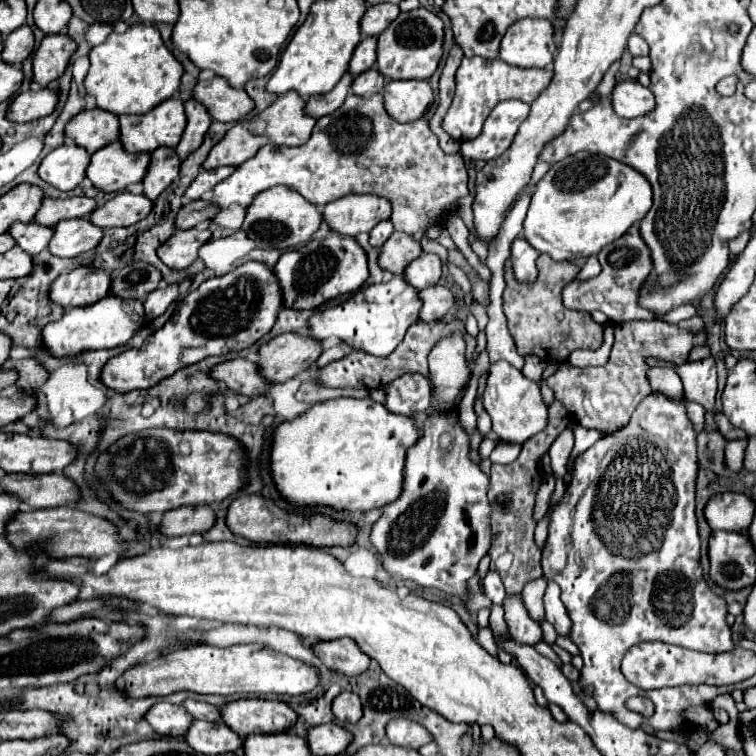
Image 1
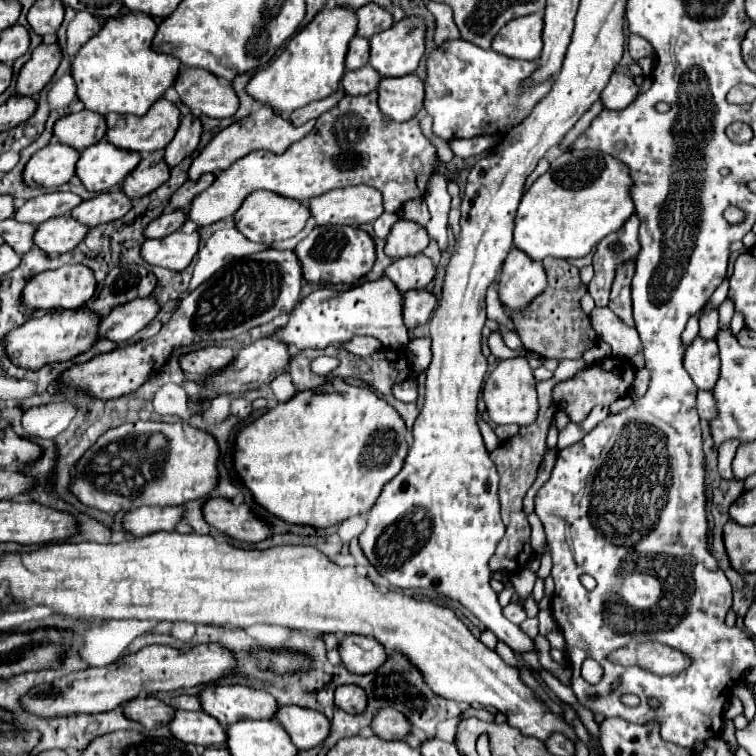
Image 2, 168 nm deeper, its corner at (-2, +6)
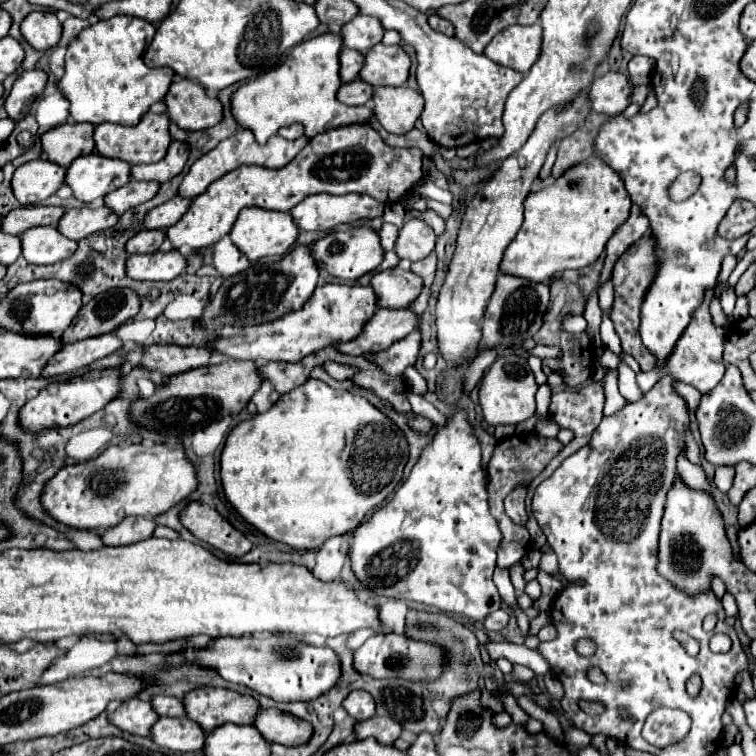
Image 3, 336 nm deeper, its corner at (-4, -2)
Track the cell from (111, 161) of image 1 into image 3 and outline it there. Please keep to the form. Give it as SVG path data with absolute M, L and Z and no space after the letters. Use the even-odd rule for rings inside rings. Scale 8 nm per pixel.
M87 154L67 166L65 184L73 190L73 196L81 202L105 198L109 192L129 182L129 164L121 160L103 160L103 156Z

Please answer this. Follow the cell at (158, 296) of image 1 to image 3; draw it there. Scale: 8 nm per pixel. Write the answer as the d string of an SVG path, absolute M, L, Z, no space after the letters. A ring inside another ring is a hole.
M103 334L91 340L81 340L79 344L71 344L67 348L59 348L59 352L51 356L47 366L43 368L41 378L69 374L71 370L79 370L99 358L117 352L121 346L121 340L117 340L113 334Z

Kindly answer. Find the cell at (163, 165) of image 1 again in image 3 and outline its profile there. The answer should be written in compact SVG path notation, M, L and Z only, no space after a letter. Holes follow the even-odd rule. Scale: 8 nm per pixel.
M129 180L123 188L105 196L105 206L111 208L115 214L123 214L129 208L135 208L135 206L151 200L151 196L155 196L157 190L159 190L159 184Z

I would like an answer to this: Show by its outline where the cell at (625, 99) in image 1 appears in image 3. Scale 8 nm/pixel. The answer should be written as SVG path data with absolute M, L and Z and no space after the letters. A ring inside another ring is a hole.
M607 72L589 88L591 110L607 116L621 114L629 106L629 92L629 80L621 72Z

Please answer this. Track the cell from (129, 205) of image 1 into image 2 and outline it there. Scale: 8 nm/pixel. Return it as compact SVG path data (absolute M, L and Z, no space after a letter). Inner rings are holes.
M117 188L117 190L101 192L91 200L85 200L81 206L77 206L71 212L71 216L77 218L81 224L99 226L123 218L131 208L133 208L133 200L123 190Z

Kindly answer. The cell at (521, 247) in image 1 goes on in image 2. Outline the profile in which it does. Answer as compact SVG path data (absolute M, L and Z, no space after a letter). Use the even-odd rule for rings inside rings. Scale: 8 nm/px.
M513 246L503 262L497 284L501 304L507 308L525 308L529 300L545 290L545 284L547 278L543 264L531 260L529 256L525 256L525 252L519 252Z

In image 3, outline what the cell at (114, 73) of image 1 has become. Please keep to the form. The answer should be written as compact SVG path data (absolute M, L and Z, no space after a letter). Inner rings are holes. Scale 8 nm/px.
M113 16L79 32L67 48L65 74L57 84L71 104L69 114L75 122L135 126L149 106L167 94L175 72L169 68L147 68L143 64L143 52L153 34L155 26L135 16Z

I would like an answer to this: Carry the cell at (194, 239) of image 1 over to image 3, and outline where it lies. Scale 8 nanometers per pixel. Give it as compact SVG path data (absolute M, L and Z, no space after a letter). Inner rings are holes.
M155 252L149 256L129 256L127 258L127 276L133 280L147 280L147 282L157 282L157 280L173 280L185 270L185 258L175 252Z

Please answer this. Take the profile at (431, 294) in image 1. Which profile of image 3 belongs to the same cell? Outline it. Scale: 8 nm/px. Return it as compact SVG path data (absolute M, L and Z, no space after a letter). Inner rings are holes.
M377 310L375 316L363 326L361 334L349 342L339 342L335 348L341 354L361 356L363 352L379 352L401 340L419 324L419 316L409 310Z

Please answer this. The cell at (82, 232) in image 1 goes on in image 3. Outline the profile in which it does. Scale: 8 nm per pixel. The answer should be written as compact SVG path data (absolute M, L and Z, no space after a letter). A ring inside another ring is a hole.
M39 226L21 234L21 254L31 264L55 264L71 256L75 248L77 242L65 238L55 226Z

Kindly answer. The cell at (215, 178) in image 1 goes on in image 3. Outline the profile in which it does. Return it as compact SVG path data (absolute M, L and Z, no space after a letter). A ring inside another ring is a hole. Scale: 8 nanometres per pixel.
M175 196L169 202L153 208L147 216L145 216L145 228L147 230L165 230L169 226L173 226L189 208L189 200Z

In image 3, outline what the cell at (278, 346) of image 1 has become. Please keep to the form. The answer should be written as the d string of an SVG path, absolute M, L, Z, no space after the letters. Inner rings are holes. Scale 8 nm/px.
M225 360L217 366L201 366L171 376L167 384L155 388L153 396L133 400L129 418L139 428L165 436L191 436L195 430L207 428L227 414L239 414L259 386L259 376L255 376L255 364L251 360Z

